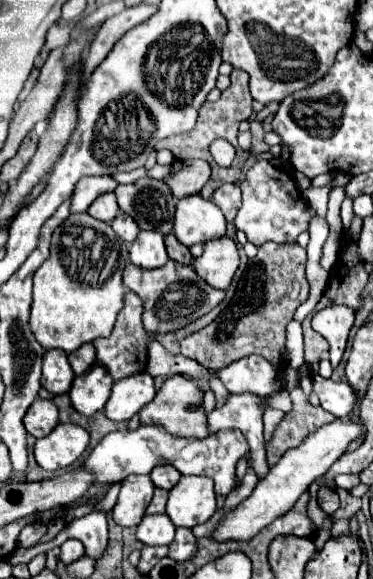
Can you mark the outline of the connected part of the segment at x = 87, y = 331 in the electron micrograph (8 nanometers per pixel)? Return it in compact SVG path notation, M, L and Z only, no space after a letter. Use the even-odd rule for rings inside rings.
M88 213L70 215L68 221L54 231L50 257L34 273L34 303L32 303L30 327L38 343L44 349L64 349L66 353L72 353L84 343L108 337L112 333L116 315L124 305L126 287L122 283L122 273L126 261L128 261L128 243L120 241L108 223L98 221Z

